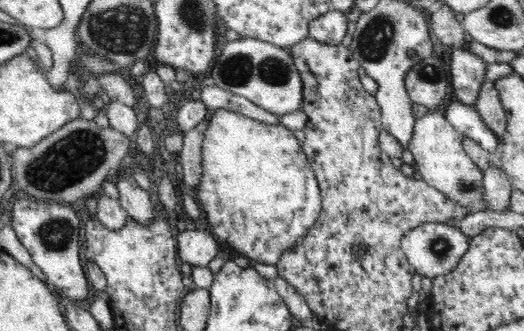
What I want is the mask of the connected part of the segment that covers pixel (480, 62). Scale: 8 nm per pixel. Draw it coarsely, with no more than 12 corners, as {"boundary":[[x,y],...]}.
{"boundary":[[468,48],[451,53],[451,100],[472,106],[486,61]]}

